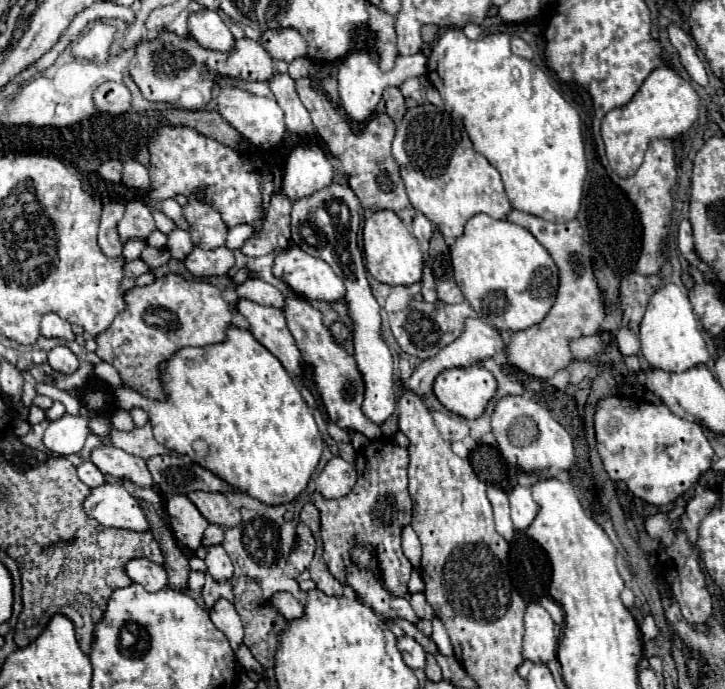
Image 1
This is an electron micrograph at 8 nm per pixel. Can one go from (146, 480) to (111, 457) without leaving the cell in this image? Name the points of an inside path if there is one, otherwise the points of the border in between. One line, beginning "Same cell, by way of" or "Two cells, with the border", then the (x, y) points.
Same cell, by way of (132, 467)

